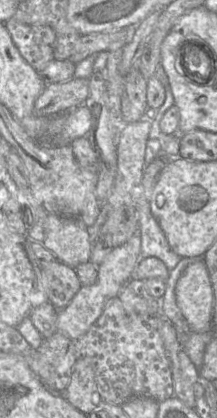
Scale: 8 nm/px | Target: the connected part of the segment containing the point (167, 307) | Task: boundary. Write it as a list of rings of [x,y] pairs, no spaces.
[[[181,258],[179,264],[169,272],[169,276],[166,279],[166,289],[163,296],[163,303],[161,304],[161,314],[172,322],[177,333],[180,335],[181,333],[193,333],[189,330],[188,325],[177,305],[174,292],[176,282],[184,269],[189,265],[189,261],[190,258]]]

